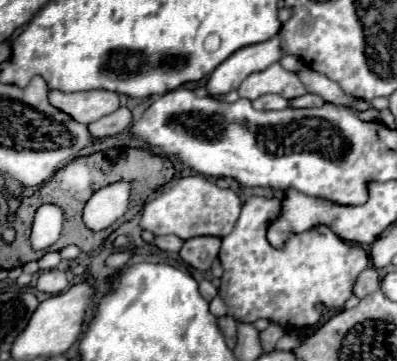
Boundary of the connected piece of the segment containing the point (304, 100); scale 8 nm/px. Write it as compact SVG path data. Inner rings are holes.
M303 94L299 98L293 98L289 102L291 108L313 108L313 106L323 106L325 100L321 96L315 96L315 94Z

